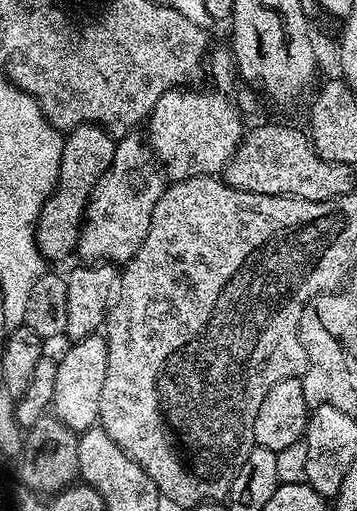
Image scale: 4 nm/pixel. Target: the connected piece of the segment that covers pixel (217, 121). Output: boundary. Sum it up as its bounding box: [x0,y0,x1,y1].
[147,86,246,181]

